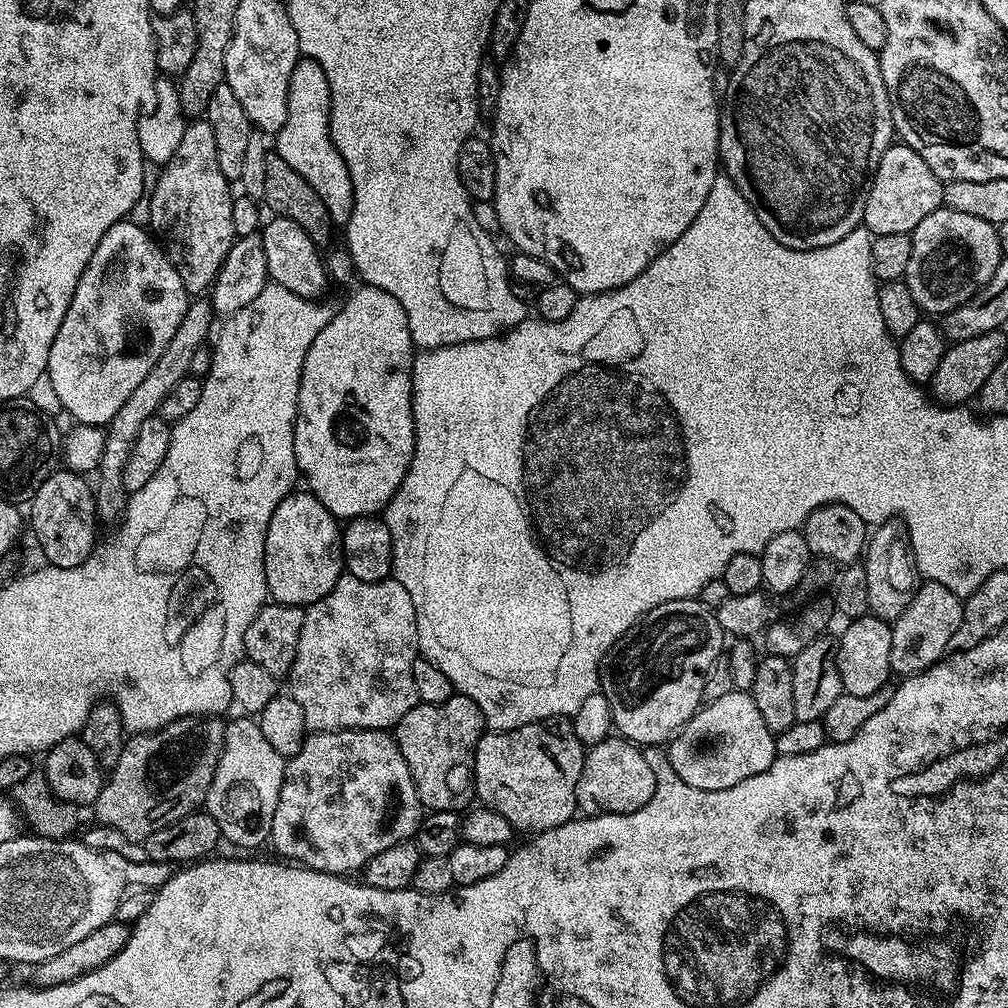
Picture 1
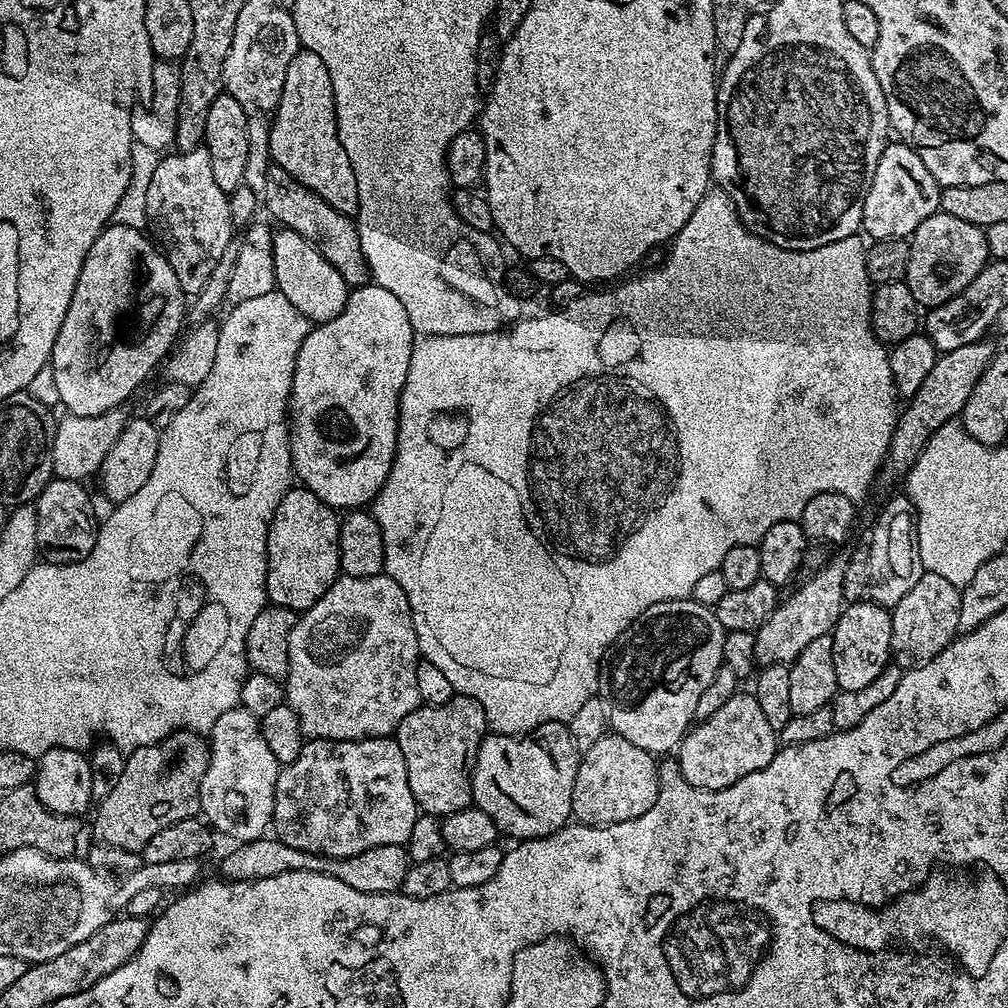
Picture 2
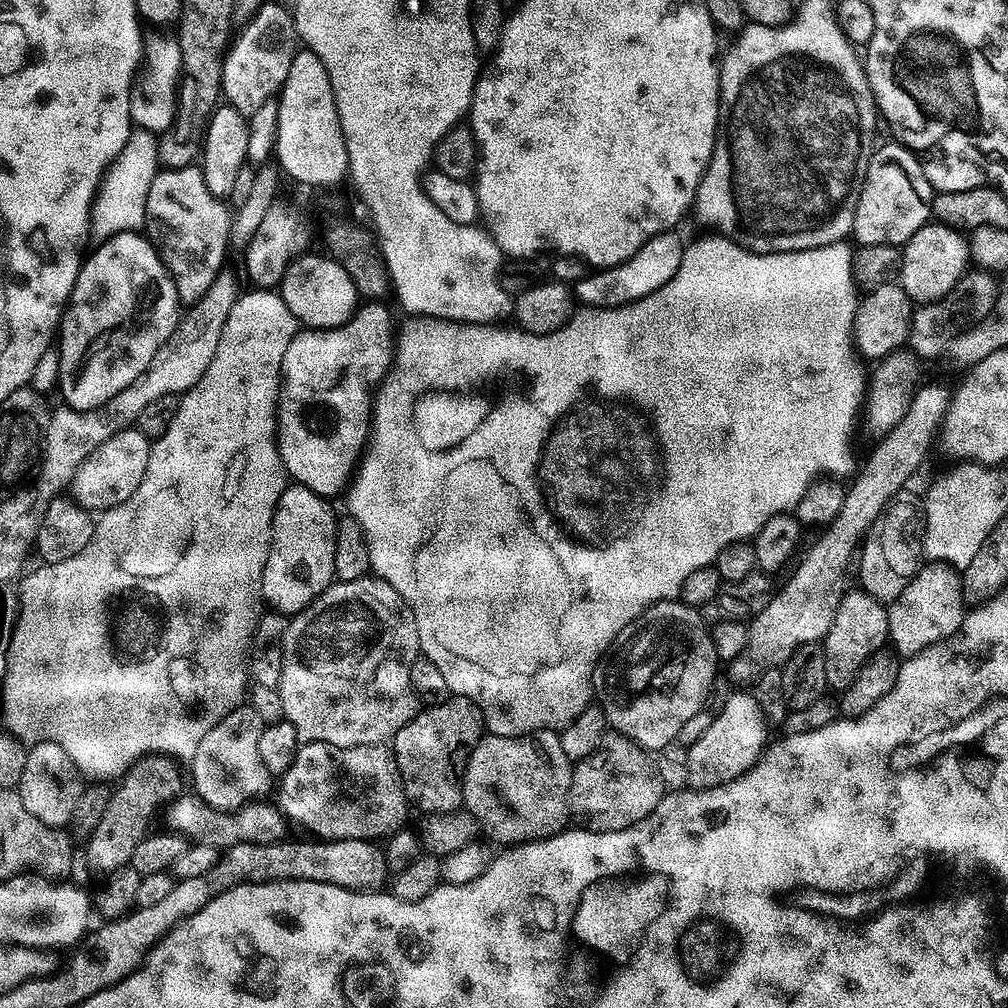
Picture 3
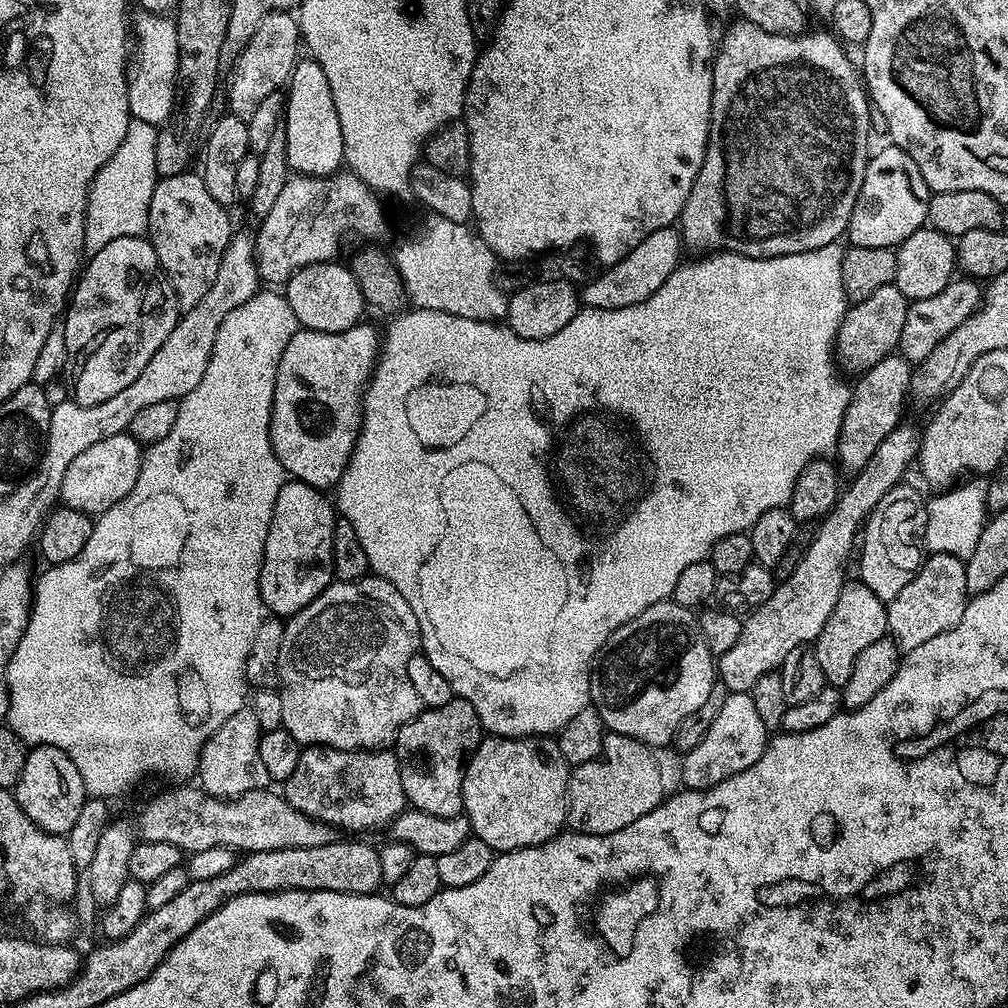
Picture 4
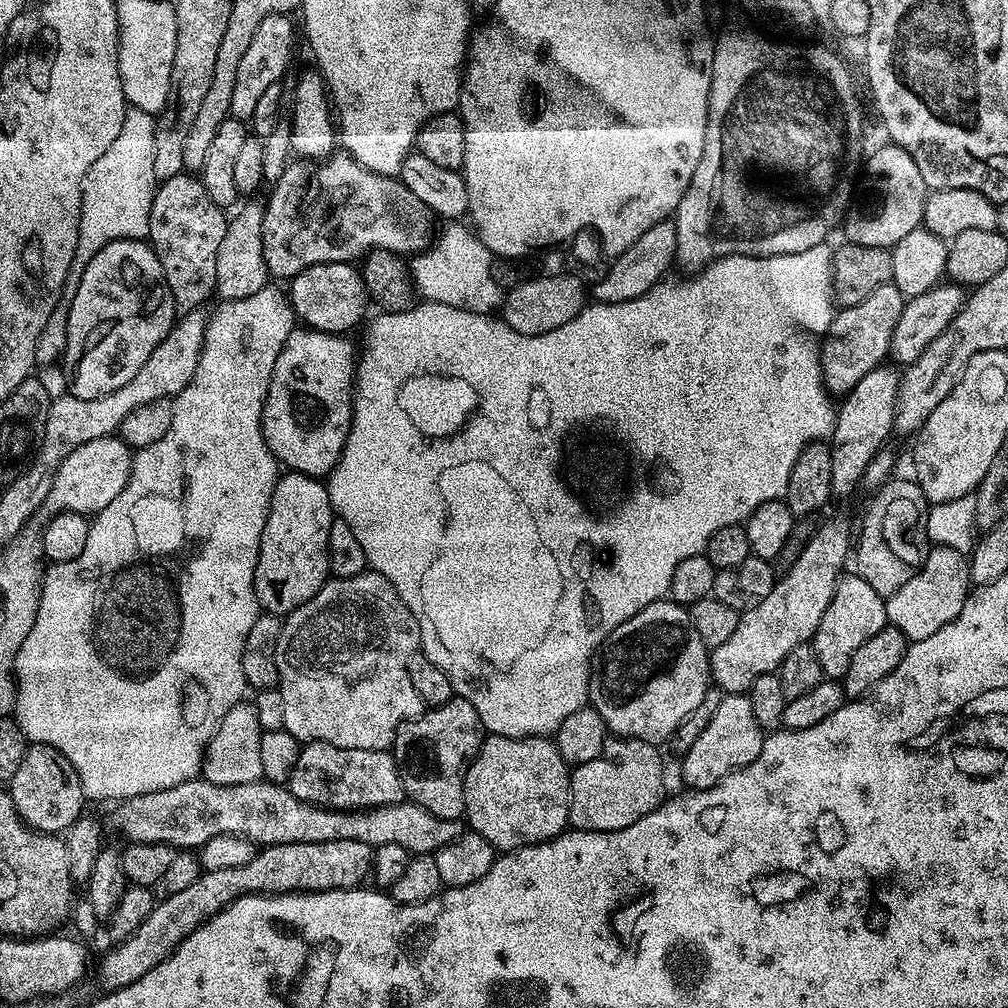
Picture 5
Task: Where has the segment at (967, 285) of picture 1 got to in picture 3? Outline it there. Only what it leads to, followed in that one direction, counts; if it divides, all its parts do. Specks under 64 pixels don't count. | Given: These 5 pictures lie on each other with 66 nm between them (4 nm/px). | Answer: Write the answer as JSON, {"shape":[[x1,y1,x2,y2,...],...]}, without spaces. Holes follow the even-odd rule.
{"shape":[[929,222,903,245,898,283,917,305,941,300,970,268,970,244,963,231,939,222]]}

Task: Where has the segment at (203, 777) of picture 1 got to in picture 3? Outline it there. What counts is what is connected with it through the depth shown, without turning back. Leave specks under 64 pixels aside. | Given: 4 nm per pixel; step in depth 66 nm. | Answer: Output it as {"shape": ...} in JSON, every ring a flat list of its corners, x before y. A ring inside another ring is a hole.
{"shape":[[170,755,141,756,112,788,110,802,98,818,98,826,91,829,88,840,88,860,96,868,115,870,125,867,134,854,134,846,149,835,152,819,159,808,167,809,181,795,186,780,180,777,180,768]]}

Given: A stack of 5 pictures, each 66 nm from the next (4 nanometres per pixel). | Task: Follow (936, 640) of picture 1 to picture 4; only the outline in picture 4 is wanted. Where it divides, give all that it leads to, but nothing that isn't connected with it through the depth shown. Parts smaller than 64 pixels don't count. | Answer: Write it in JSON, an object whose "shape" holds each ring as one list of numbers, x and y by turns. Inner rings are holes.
{"shape":[[933,552,920,565,920,569,902,586,901,592,893,600,887,601,888,632,901,649,922,646,930,638,938,638,950,630,962,618,970,593,966,586,965,561,945,552]]}

